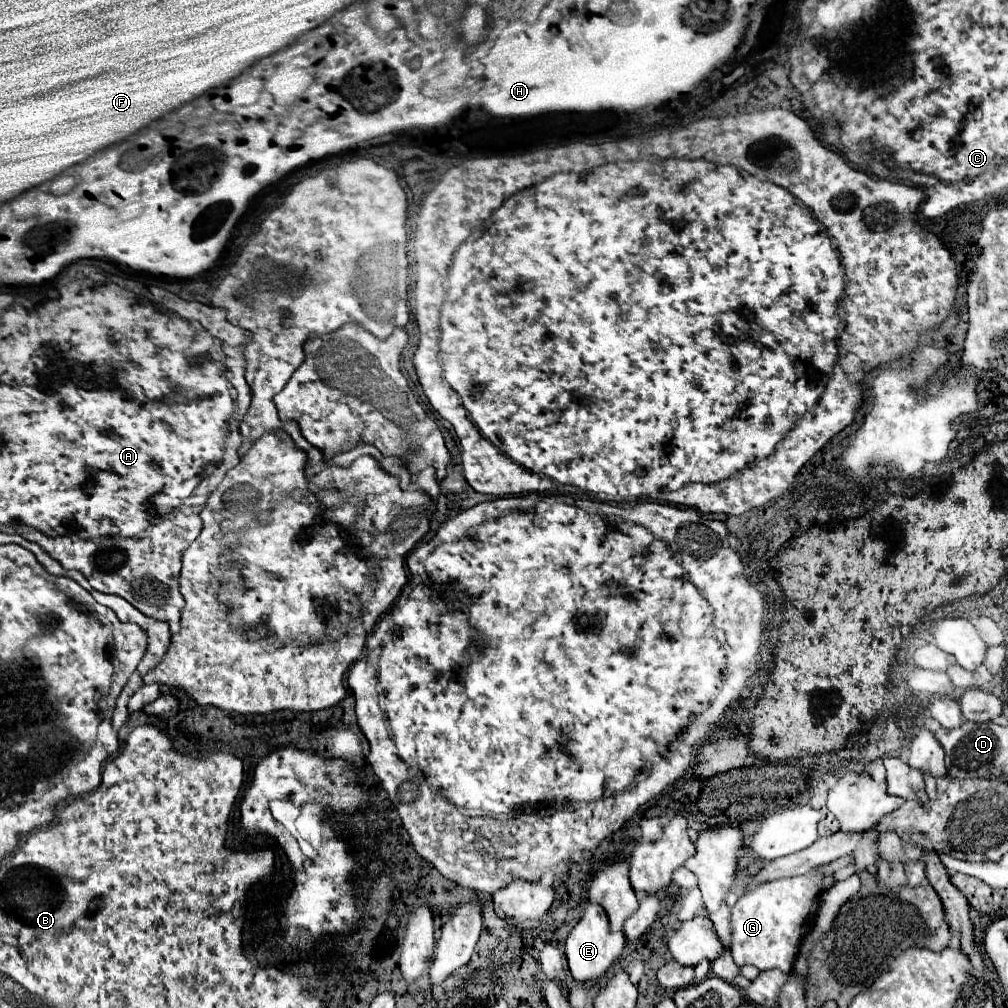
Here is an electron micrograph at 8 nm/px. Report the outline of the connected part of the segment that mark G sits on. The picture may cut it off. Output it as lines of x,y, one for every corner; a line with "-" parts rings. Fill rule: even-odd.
811,870
809,874
803,874
803,876
779,878
779,880
773,880
773,882
765,882
757,888
745,892
737,900
737,904
731,908
731,956
733,956
735,964
737,966
753,964
761,972
773,970
773,968
781,970
783,974
791,972
793,964
795,964
795,958
799,954
801,940
811,930
809,916
811,916
811,910
817,912
819,896
821,896
821,872
819,870

